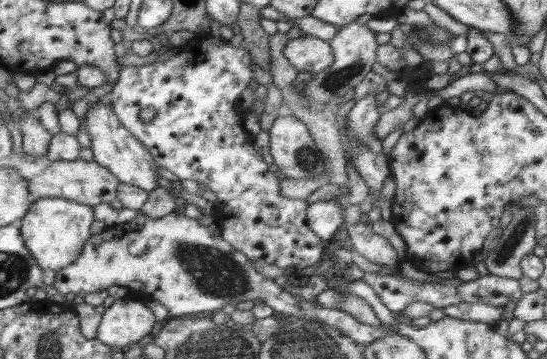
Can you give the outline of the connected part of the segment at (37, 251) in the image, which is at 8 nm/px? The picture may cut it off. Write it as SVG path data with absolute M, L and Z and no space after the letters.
M59 197L38 198L29 206L21 221L20 232L25 247L43 272L50 269L56 272L75 262L85 247L84 243L92 236L89 229L94 221L93 206Z

